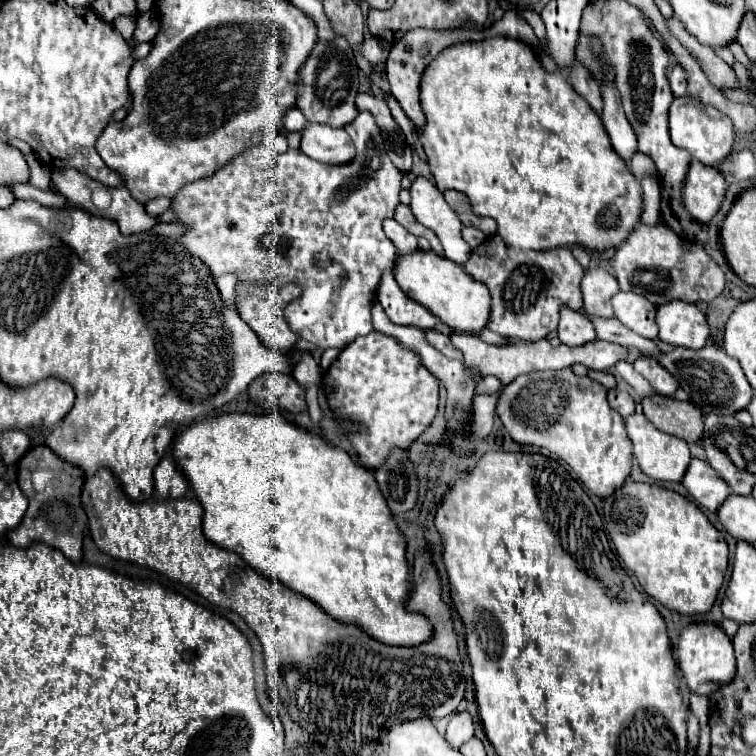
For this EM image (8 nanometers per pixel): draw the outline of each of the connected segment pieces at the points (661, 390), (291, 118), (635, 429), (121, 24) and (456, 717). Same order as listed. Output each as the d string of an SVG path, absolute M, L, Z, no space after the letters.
M640 358L640 360L634 362L634 368L636 368L636 372L640 372L656 388L658 394L674 396L674 392L678 388L678 382L658 362L654 362L652 358Z
M292 108L290 114L286 114L286 126L288 126L290 132L302 132L306 128L306 124L308 122L306 122L306 118L302 116L302 112L298 108L296 110Z
M632 414L630 418L626 418L626 430L634 446L634 456L646 476L650 476L652 480L662 480L662 482L682 480L682 474L686 472L690 464L690 450L684 440L660 432L644 414Z
M122 16L122 18L116 18L116 20L114 20L114 26L118 26L120 34L126 38L130 50L134 50L134 48L136 48L136 40L134 40L136 20L134 20L134 18L128 18L128 16Z
M468 710L454 712L448 722L448 728L446 728L446 742L450 746L458 748L458 746L462 746L462 742L466 742L472 736L474 736L474 720L472 720L470 712Z

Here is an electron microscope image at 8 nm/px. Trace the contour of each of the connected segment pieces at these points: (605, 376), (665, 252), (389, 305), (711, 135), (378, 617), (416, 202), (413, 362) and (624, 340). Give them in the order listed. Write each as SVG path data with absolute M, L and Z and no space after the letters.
M588 370L588 376L592 378L592 380L596 380L596 382L600 382L604 388L608 388L608 390L612 390L612 388L616 388L616 378L610 374L610 372L598 372L598 370Z
M638 224L624 244L616 248L610 262L620 290L642 294L652 304L662 306L672 300L708 304L722 294L726 276L698 242L686 242L664 224Z
M392 271L383 273L378 288L378 300L394 324L418 326L418 328L434 328L438 318L430 314L422 304L408 298L395 281Z
M680 96L680 98L674 98L670 106L670 136L672 136L672 144L688 150L692 158L700 160L702 164L716 166L732 152L734 126L728 116L724 116L722 112L710 106L704 106L698 98Z
M278 412L266 414L266 416L252 416L252 414L224 414L218 418L208 418L202 422L194 422L186 428L182 428L182 432L176 436L174 440L174 452L172 452L174 460L178 462L180 470L184 472L184 476L190 480L190 486L198 498L198 502L204 508L204 534L210 542L232 550L236 554L240 554L254 570L272 576L274 580L282 582L284 586L288 586L290 590L302 594L304 598L310 598L312 602L318 602L322 606L322 610L326 610L330 616L338 618L340 622L350 622L356 624L358 628L362 628L366 634L370 634L370 638L388 644L388 646L418 646L426 640L430 640L434 636L434 626L430 626L430 620L424 614L418 612L408 612L406 610L406 602L410 598L410 568L408 568L408 560L406 560L406 538L402 536L402 532L398 530L396 522L392 520L392 512L386 504L386 500L382 498L382 492L378 490L378 484L374 480L374 474L358 464L352 462L352 458L348 456L348 452L344 452L338 446L332 446L330 442L326 442L324 438L302 430L282 417Z
M416 178L416 182L410 188L412 194L412 214L420 224L430 228L442 248L448 260L456 264L464 264L470 258L470 246L462 238L462 222L454 214L454 210L446 204L442 192L434 186L430 178Z
M376 330L356 338L346 348L342 348L338 358L332 362L332 366L324 374L324 384L328 390L326 402L328 402L330 416L334 420L348 418L352 422L362 424L362 430L364 430L362 434L348 434L348 436L354 448L358 450L360 462L364 466L370 466L372 470L384 464L384 460L394 448L406 450L430 426L438 408L438 378L434 378L422 366L422 358L418 358L414 350L406 350L404 346L400 346L396 338L390 338L388 334L382 334Z
M592 318L592 324L596 328L598 338L602 338L602 340L610 340L610 342L624 347L642 348L646 354L652 354L652 356L656 356L660 352L654 342L650 342L642 336L636 336L628 326L620 324L618 320Z

